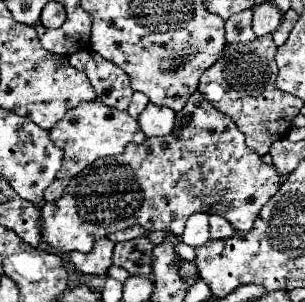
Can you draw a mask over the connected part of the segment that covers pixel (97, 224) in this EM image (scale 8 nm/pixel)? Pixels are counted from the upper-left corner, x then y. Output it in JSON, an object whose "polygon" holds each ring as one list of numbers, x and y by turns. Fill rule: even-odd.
{"polygon":[[197,91,185,103,185,109,177,113,173,133,165,137,149,137,141,145,129,143,121,155,97,159,71,181,59,201,45,203,41,209,41,235,55,249,89,253,93,241,99,237,133,227,135,223,147,231,171,229,175,235,181,235,185,221,193,211,217,213,225,217,237,231,249,231,253,229,261,207,279,191,279,187,279,171,273,165,265,165,255,151,247,149,245,137,235,123,227,115,219,113]]}

